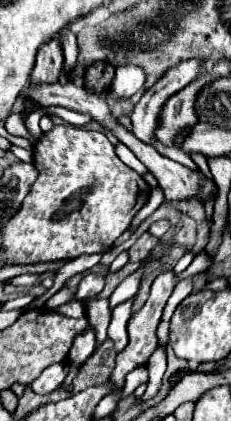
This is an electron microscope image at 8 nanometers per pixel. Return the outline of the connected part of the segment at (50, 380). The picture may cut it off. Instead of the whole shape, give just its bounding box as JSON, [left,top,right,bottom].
[30,362,70,394]

